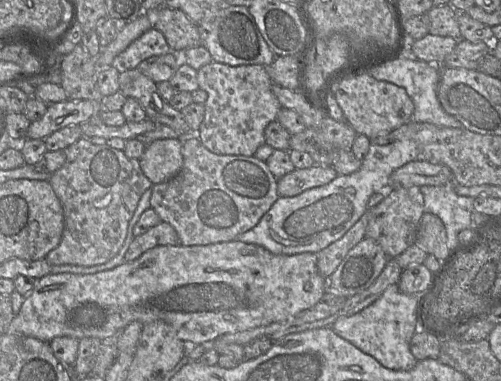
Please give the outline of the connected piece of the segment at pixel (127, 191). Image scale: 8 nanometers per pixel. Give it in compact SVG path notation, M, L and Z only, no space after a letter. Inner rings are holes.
M82 136L65 150L66 161L50 179L56 196L61 202L64 214L64 229L59 245L46 256L51 265L94 266L108 262L122 248L128 234L129 222L142 195L151 190L153 183L143 173L137 159L128 158L122 150L106 143L92 142Z

